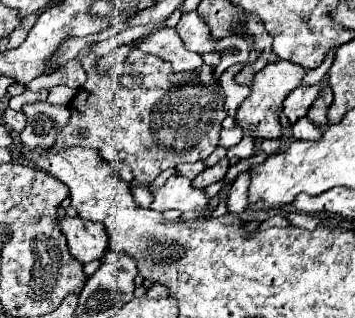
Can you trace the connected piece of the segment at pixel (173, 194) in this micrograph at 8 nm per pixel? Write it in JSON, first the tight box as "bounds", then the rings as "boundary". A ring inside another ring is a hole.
{"bounds":[152,177,208,211],"boundary":[[[170,177],[162,187],[158,187],[154,193],[152,209],[154,211],[168,211],[168,209],[178,209],[178,211],[204,211],[208,207],[208,197],[204,189],[194,189],[190,179],[186,177]]]}

